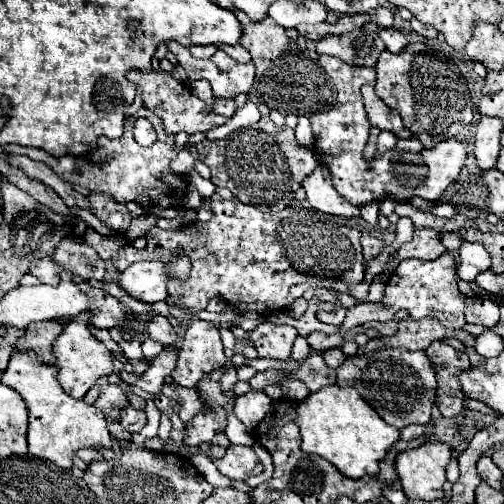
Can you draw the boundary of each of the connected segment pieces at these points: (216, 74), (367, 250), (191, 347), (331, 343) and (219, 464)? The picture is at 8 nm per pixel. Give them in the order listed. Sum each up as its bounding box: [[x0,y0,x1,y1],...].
[[168,41,254,99],[362,231,382,261],[172,319,224,385],[306,331,344,351],[212,445,264,481]]

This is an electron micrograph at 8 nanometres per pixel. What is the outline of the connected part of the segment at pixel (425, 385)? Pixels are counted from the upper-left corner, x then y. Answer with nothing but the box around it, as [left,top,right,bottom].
[336,351,436,429]

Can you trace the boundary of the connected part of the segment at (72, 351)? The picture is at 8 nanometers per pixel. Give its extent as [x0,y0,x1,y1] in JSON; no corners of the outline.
[52,313,114,399]

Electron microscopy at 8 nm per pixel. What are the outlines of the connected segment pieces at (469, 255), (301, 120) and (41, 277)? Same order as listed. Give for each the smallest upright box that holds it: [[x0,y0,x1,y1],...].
[[456,243,490,283],[296,115,314,149],[28,257,62,285]]

